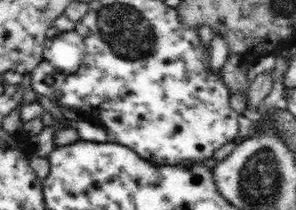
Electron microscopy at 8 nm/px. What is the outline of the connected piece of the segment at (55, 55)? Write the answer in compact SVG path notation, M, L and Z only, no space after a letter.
M78 31L63 32L46 38L43 58L60 73L72 75L83 63L87 48L83 36Z

